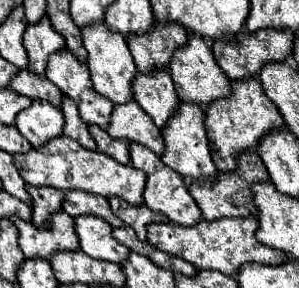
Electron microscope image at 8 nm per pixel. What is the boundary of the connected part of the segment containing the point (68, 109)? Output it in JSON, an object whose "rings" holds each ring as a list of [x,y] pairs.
{"rings":[[[63,95],[61,111],[63,111],[63,115],[65,115],[65,127],[63,127],[63,133],[69,135],[71,139],[79,141],[79,143],[81,143],[83,147],[87,147],[87,149],[97,149],[93,137],[89,135],[87,123],[79,117],[79,111],[77,111],[75,101],[71,101],[67,95]]]}

